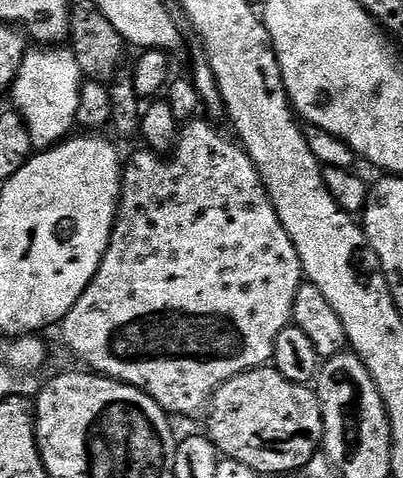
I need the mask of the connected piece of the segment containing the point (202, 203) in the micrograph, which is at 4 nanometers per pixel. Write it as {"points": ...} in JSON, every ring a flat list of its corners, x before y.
{"points":[[203,119,188,121,182,127,179,142,169,158,164,158,158,152,142,150,143,152,133,153,131,161,126,161,123,169,123,191,119,197,119,213,115,215,111,241,101,258,101,266,81,294,81,298,77,298,69,314,61,321,64,342,71,347,73,355,80,356,87,363,84,365,90,371,140,388,153,397,163,407,164,412,176,412,179,416,191,416,199,411,202,413,208,407,211,395,225,382,229,382,229,378,248,372,251,368,261,368,272,363,277,336,292,323,293,304,297,302,297,292,305,282,297,246,293,246,293,238,289,238,285,226,281,226,281,218,265,190,258,170,255,169,255,163,251,161,242,144,230,135,225,136]]}

